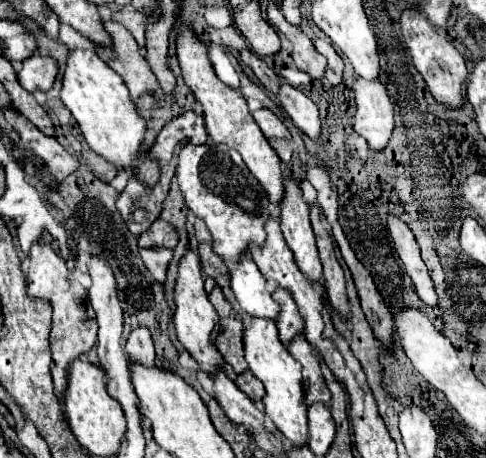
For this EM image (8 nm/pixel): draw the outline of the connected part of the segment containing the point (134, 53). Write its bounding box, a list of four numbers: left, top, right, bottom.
[94,21,162,101]

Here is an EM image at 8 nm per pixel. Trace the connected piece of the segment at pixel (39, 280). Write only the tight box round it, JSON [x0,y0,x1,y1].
[26,243,98,403]

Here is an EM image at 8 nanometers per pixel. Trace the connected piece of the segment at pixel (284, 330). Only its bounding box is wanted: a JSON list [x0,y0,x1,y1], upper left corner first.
[272,287,302,345]

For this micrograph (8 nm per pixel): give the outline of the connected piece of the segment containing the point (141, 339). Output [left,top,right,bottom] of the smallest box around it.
[126,327,156,367]

